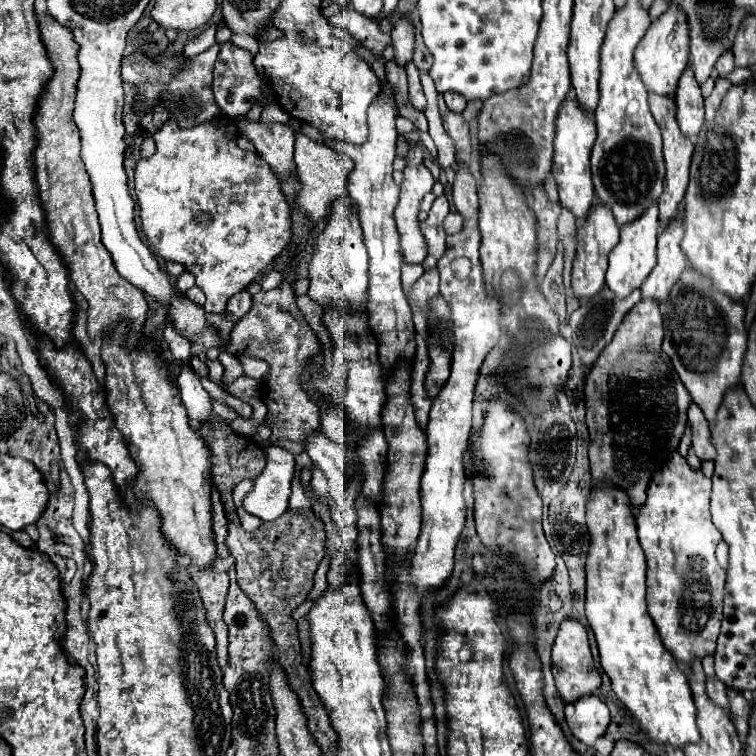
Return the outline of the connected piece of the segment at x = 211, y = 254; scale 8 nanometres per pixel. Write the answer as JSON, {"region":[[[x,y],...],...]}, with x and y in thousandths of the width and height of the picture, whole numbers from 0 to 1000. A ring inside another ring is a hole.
{"region":[[[287,153],[274,164],[263,164],[250,172],[239,172],[231,161],[221,159],[202,177],[208,201],[197,212],[187,209],[179,225],[179,257],[192,315],[216,344],[242,344],[237,349],[242,349],[261,368],[261,378],[274,392],[269,405],[271,413],[298,413],[300,397],[324,384],[340,362],[356,354],[385,315],[382,270],[369,251],[369,238],[345,206],[324,201],[313,193],[313,180],[313,161],[303,153]],[[269,278],[282,286],[276,296],[258,294],[258,286]]]}

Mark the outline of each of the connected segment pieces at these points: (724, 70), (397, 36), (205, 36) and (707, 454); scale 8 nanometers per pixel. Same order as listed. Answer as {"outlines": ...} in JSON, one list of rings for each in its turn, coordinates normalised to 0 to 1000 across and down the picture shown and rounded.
{"outlines":[[[[959,69],[951,79],[948,79],[948,85],[946,85],[946,90],[948,90],[948,95],[951,95],[951,101],[962,101],[964,95],[970,95],[970,71],[967,69]]],[[[520,21],[520,29],[522,29],[522,37],[517,42],[520,48],[520,63],[522,63],[522,79],[536,87],[544,74],[546,74],[546,56],[549,56],[549,42],[546,42],[546,34],[544,34],[544,26],[541,24],[533,24],[533,21]]],[[[290,29],[290,32],[279,32],[276,37],[271,37],[263,48],[258,48],[255,53],[250,53],[247,58],[245,58],[245,63],[242,63],[242,69],[245,69],[245,74],[261,74],[261,71],[266,71],[266,69],[271,69],[276,61],[282,61],[287,53],[284,53],[284,42],[287,42],[287,37],[295,37],[298,34],[298,29]]],[[[914,532],[911,537],[911,558],[914,558],[914,569],[917,569],[917,598],[927,611],[943,608],[946,606],[946,593],[938,582],[938,561],[927,545],[927,540],[922,540],[922,534]]]]}

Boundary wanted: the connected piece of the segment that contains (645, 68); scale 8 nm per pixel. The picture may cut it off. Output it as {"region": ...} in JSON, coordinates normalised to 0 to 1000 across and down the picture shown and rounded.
{"region":[[[890,5],[877,16],[866,29],[861,29],[856,45],[840,66],[840,90],[858,122],[869,122],[872,127],[890,127],[896,119],[896,108],[909,90],[911,79],[911,34],[906,16],[893,11]]]}

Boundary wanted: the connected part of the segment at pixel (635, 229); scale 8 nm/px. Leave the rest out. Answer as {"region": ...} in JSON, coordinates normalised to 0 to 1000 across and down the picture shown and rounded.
{"region":[[[861,272],[851,286],[821,302],[821,317],[806,336],[803,378],[816,394],[829,394],[837,384],[848,381],[851,370],[866,354],[866,325],[869,325],[869,272]]]}

